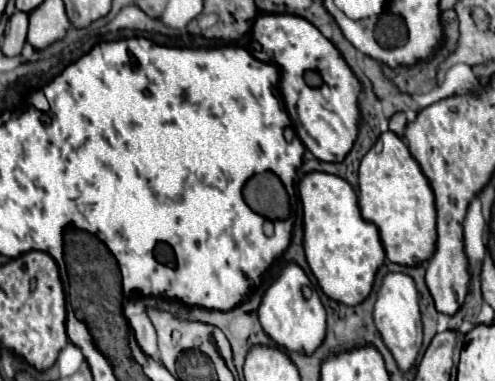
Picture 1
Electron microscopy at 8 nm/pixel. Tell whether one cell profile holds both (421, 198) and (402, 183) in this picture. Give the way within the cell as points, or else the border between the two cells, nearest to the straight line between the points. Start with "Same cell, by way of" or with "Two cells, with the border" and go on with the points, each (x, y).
Same cell, by way of (419, 194), (408, 193)

